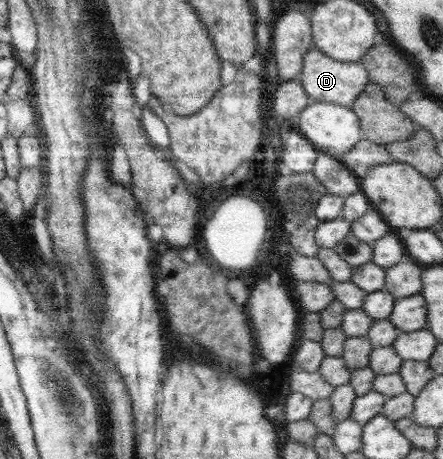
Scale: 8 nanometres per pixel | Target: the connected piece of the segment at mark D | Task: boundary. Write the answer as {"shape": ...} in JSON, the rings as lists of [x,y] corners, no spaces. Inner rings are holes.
{"shape":[[[316,48],[309,49],[303,56],[303,71],[297,80],[304,87],[308,97],[316,102],[335,103],[349,107],[370,82],[367,69],[360,61],[341,62],[337,59],[331,59]]]}

